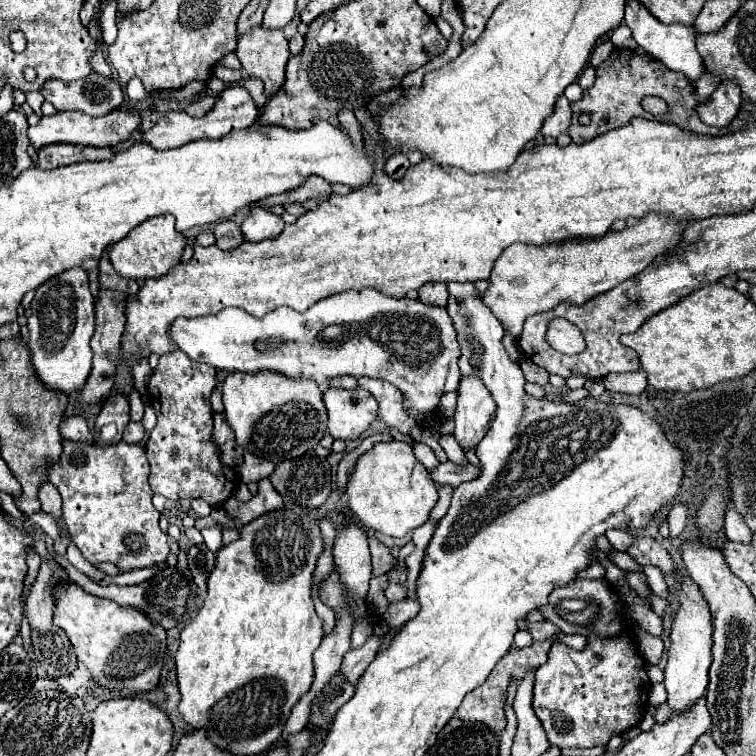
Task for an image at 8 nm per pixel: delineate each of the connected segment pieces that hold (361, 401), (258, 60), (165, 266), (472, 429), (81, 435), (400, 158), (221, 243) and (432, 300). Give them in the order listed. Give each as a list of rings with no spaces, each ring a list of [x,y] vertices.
[[[328,388],[324,404],[328,410],[328,432],[344,440],[358,438],[376,420],[378,412],[374,396],[362,388]]]
[[[260,26],[254,28],[252,32],[238,38],[236,56],[248,76],[260,78],[264,82],[266,98],[278,92],[278,88],[284,84],[290,50],[282,30],[266,30]]]
[[[156,216],[156,218],[144,220],[126,238],[110,244],[106,248],[106,254],[108,254],[114,270],[124,280],[144,282],[148,278],[164,276],[172,266],[176,266],[180,262],[184,246],[186,246],[186,240],[184,240],[184,236],[180,232],[176,232],[174,216]]]
[[[476,376],[462,378],[458,388],[458,406],[454,412],[454,436],[464,450],[474,450],[486,436],[494,412],[496,404],[482,380]]]
[[[70,416],[62,422],[62,436],[66,440],[76,440],[76,442],[92,442],[92,434],[86,426],[86,420],[82,416]]]
[[[398,152],[398,154],[394,154],[394,156],[388,158],[388,162],[386,162],[386,174],[388,174],[390,178],[400,180],[400,178],[404,176],[404,172],[408,170],[408,166],[410,166],[408,158]]]
[[[232,220],[220,222],[214,228],[214,236],[216,236],[216,246],[222,248],[222,250],[232,250],[232,248],[236,248],[238,244],[244,242],[240,226],[236,222],[232,222]]]
[[[430,282],[424,284],[418,292],[420,302],[428,306],[446,306],[448,304],[448,288],[444,282]]]

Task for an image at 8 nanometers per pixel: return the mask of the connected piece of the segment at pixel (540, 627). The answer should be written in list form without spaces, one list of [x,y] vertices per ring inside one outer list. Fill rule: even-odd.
[[[526,622],[526,630],[532,634],[534,640],[542,642],[542,640],[548,640],[556,634],[560,634],[560,628],[550,624],[550,622]]]

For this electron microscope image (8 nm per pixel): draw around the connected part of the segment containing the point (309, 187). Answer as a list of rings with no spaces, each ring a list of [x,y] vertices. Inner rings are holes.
[[[310,176],[310,180],[306,180],[306,184],[282,194],[282,196],[268,196],[266,200],[256,202],[258,206],[270,208],[274,204],[286,204],[286,202],[304,202],[308,198],[316,198],[316,200],[324,200],[328,194],[332,194],[330,184],[318,176]]]

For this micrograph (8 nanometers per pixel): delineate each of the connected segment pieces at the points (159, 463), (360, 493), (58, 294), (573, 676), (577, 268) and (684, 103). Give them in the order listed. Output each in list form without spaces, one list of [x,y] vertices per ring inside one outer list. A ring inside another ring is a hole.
[[[180,350],[160,356],[158,366],[148,382],[150,404],[158,416],[158,424],[146,440],[150,486],[154,494],[162,494],[172,502],[202,498],[210,506],[222,506],[236,490],[236,472],[220,464],[218,452],[212,444],[210,396],[216,388],[216,382],[216,370],[212,366],[192,362]],[[174,450],[178,450],[176,456]]]
[[[396,440],[378,442],[356,460],[344,494],[350,512],[366,528],[394,538],[402,538],[406,532],[422,526],[438,502],[438,490],[430,472],[414,458],[410,444]]]
[[[70,268],[50,280],[46,280],[30,304],[28,318],[28,350],[38,380],[54,392],[78,392],[92,366],[90,338],[94,334],[94,298],[88,286],[88,272],[82,268]]]
[[[626,616],[624,632],[618,636],[588,636],[582,652],[568,648],[552,638],[548,662],[536,670],[534,712],[546,730],[552,746],[558,748],[594,748],[606,744],[614,734],[622,734],[640,724],[648,694],[650,678],[646,660],[632,637]]]
[[[646,216],[632,228],[612,232],[590,242],[566,242],[566,244],[512,244],[508,246],[494,264],[490,286],[482,296],[482,302],[494,312],[498,322],[514,338],[520,336],[522,324],[528,316],[554,310],[556,306],[570,304],[582,306],[592,296],[604,294],[620,282],[636,276],[650,264],[658,254],[676,248],[678,236],[682,236],[684,224],[666,220],[662,216]]]
[[[614,48],[610,58],[604,60],[598,68],[596,68],[596,82],[592,88],[584,90],[584,96],[576,102],[572,102],[572,122],[570,122],[570,128],[568,128],[568,134],[572,138],[574,144],[584,144],[588,140],[592,140],[594,136],[600,136],[608,130],[616,130],[616,128],[622,128],[626,126],[632,118],[636,116],[642,116],[642,118],[650,118],[650,120],[658,120],[658,122],[672,122],[676,124],[678,128],[682,130],[690,130],[694,134],[708,134],[708,136],[722,136],[726,132],[732,132],[732,130],[740,130],[744,126],[744,112],[738,114],[738,118],[732,120],[730,126],[726,128],[712,128],[712,126],[706,126],[700,122],[698,114],[696,114],[696,106],[700,102],[704,102],[700,96],[696,96],[694,88],[690,86],[690,82],[678,74],[678,72],[670,72],[666,66],[662,66],[660,60],[646,60],[648,56],[640,56],[636,54],[634,50],[626,50],[626,48]],[[646,96],[658,96],[662,98],[666,104],[668,104],[668,114],[662,114],[662,118],[658,116],[652,116],[648,114],[644,108],[642,108],[642,98]],[[582,112],[588,112],[592,116],[590,124],[588,126],[580,126],[578,124],[578,116]]]

